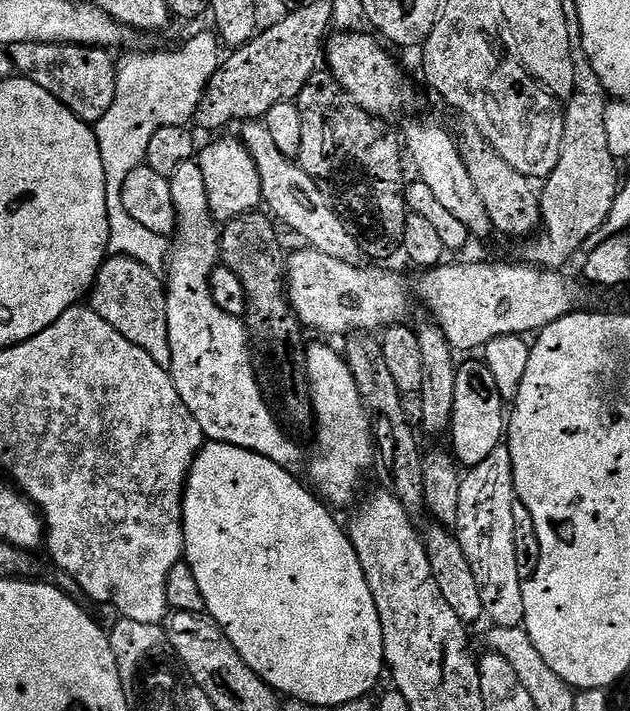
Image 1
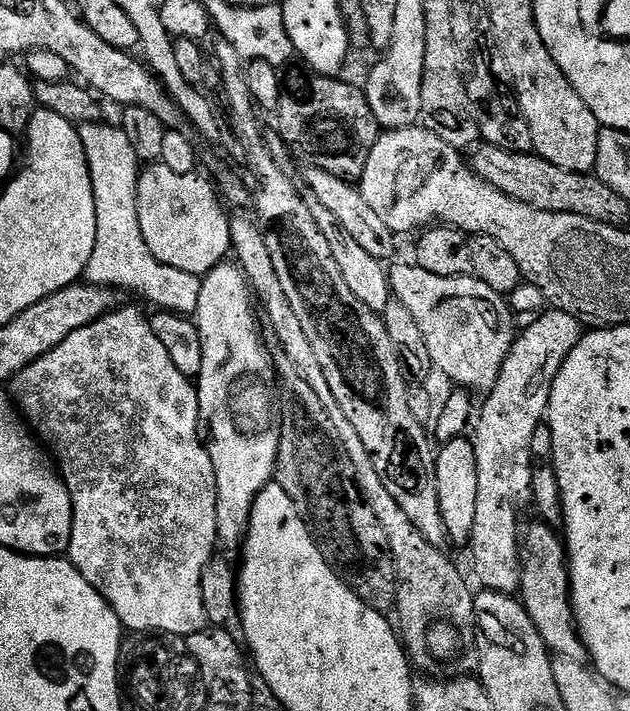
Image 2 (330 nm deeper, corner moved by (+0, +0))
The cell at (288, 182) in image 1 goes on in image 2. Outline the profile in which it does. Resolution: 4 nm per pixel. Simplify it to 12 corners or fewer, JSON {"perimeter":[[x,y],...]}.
{"perimeter":[[387,275],[433,369],[491,392],[518,335],[475,275]]}

